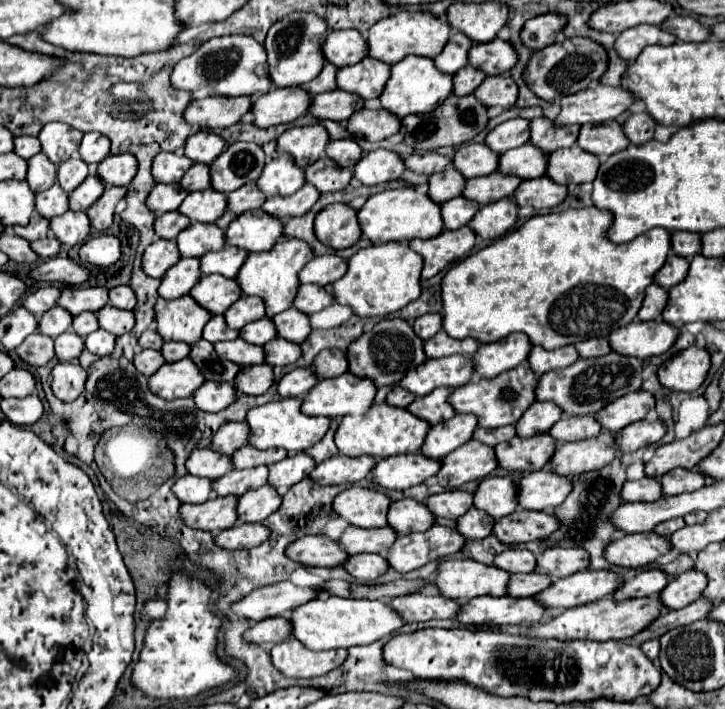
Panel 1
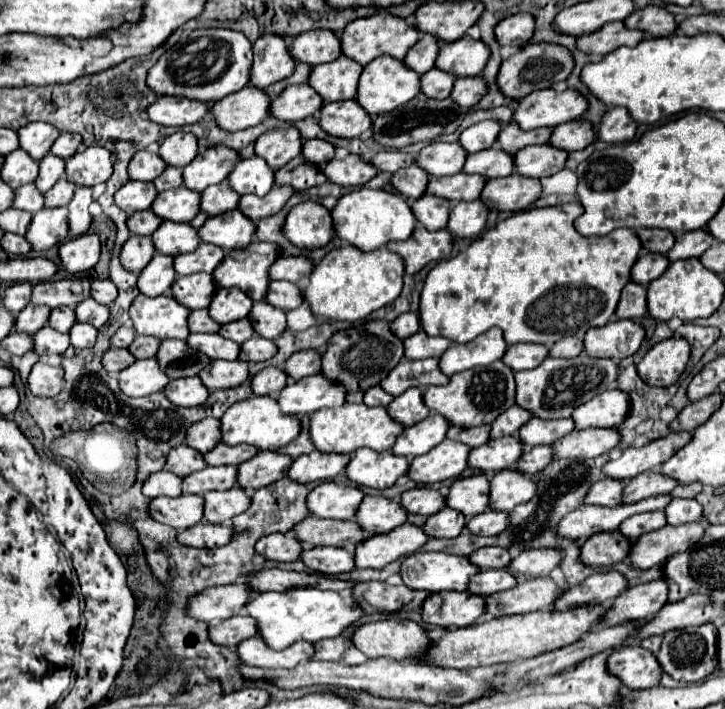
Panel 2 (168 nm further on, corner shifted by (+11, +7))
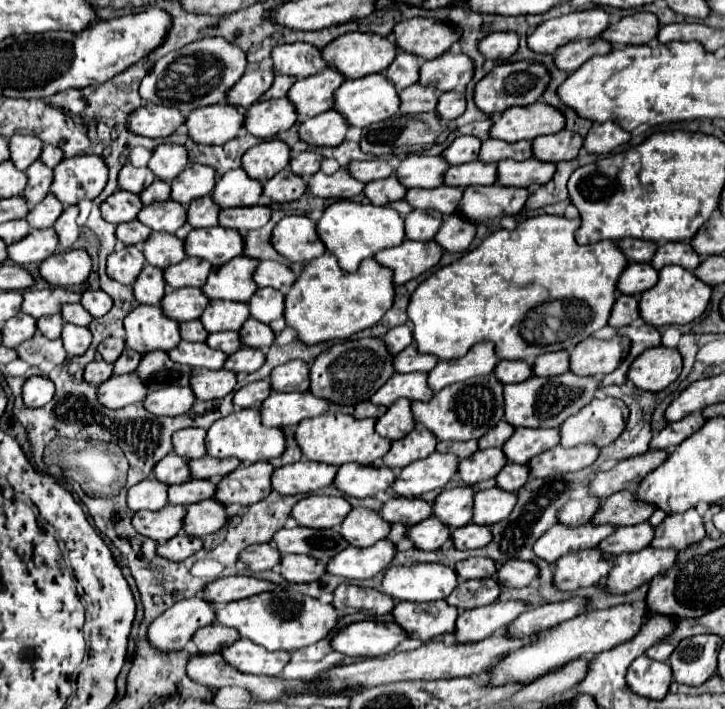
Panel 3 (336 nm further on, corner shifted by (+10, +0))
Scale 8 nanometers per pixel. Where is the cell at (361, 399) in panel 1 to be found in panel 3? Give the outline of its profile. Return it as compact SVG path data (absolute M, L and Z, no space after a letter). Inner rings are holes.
M272 392L270 398L260 406L262 424L276 428L296 426L300 420L328 412L328 406L330 406L328 400L322 400L312 392L290 392L290 394Z

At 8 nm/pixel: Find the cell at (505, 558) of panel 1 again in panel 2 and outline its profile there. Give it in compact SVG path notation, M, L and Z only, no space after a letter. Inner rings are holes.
M483 547L469 555L469 561L479 569L505 569L509 559L509 551L503 547Z

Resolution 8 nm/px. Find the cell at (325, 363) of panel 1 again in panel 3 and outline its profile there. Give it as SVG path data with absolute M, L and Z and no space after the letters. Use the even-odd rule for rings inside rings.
M304 360L286 362L272 370L270 384L276 392L306 392L310 390L310 378L308 372L310 366Z

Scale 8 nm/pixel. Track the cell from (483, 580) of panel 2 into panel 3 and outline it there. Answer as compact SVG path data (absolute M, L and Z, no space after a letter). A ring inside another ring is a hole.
M494 576L482 580L462 580L454 588L454 592L446 598L446 602L450 606L456 606L458 610L472 610L478 606L492 604L494 600L498 600L500 592L502 592L502 584L498 584Z

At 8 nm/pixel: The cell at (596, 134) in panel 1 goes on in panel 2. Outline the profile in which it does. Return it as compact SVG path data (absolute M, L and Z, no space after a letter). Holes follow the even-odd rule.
M569 121L553 127L553 133L549 137L549 145L563 149L563 151L577 151L585 149L585 145L591 145L595 141L595 127L587 121Z

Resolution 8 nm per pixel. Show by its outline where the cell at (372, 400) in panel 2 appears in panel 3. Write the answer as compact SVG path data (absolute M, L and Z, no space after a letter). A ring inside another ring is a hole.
M362 402L362 404L358 404L356 410L354 410L354 416L356 416L356 418L380 418L382 414L386 414L386 408L376 406L376 404L372 404L372 402Z

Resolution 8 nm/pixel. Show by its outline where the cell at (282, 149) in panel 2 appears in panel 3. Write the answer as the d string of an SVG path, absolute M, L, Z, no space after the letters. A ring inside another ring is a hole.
M262 140L242 156L246 174L254 180L266 182L290 164L290 148L282 140Z

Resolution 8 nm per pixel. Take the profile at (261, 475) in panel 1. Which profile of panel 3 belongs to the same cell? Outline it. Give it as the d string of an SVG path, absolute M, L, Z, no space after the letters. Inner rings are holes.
M190 480L180 486L170 486L168 488L168 502L188 506L188 504L212 498L214 486L216 486L216 482L210 482L210 480Z

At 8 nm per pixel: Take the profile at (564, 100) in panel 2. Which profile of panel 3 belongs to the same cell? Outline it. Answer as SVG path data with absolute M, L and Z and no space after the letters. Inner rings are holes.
M538 100L526 108L508 108L494 122L490 136L506 142L534 140L536 136L556 134L566 126L562 110Z

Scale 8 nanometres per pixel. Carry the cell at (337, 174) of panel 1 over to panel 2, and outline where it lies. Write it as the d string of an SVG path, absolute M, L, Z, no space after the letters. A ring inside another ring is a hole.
M297 159L295 165L293 165L293 161L289 161L285 167L277 169L275 183L289 185L295 191L305 191L305 189L325 183L325 175L319 171L317 165L307 165L305 159Z

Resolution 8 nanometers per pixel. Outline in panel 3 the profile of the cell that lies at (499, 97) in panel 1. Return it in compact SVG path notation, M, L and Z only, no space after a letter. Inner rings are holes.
M442 92L438 98L438 114L444 122L450 122L462 116L466 110L466 96L464 92Z

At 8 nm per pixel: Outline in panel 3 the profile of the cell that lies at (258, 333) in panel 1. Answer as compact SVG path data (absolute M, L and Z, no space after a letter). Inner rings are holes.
M216 332L216 334L210 334L208 340L206 340L206 344L210 348L222 350L226 354L234 354L238 348L242 348L238 332Z

